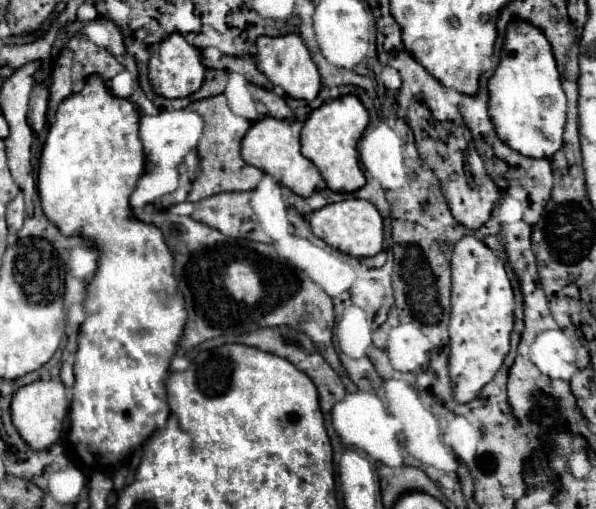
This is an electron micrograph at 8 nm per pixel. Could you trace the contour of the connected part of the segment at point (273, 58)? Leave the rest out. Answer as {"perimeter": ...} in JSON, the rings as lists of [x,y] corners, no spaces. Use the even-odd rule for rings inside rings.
{"perimeter":[[[287,34],[279,38],[261,36],[257,38],[257,68],[275,84],[285,90],[287,96],[299,98],[299,100],[315,100],[321,88],[319,72],[315,62],[311,60],[309,50],[305,48],[303,40],[297,34]]]}

